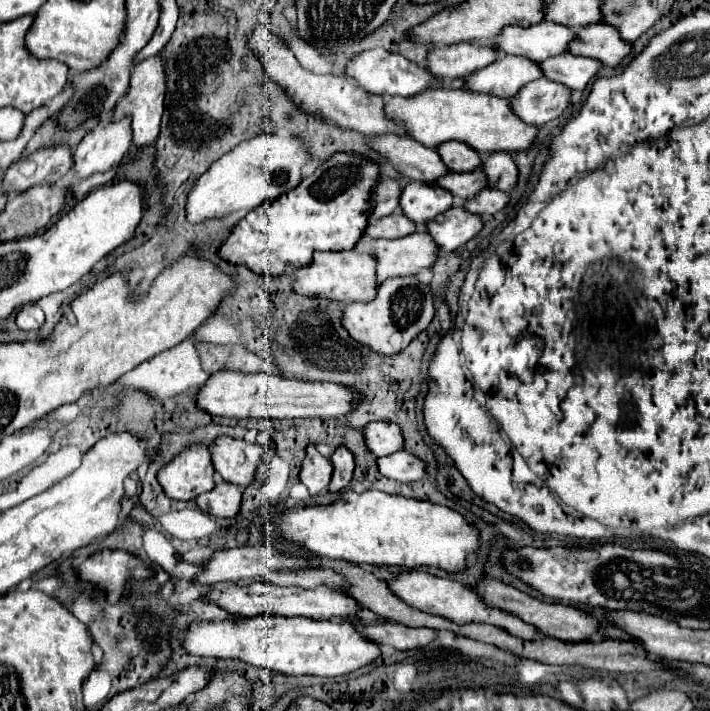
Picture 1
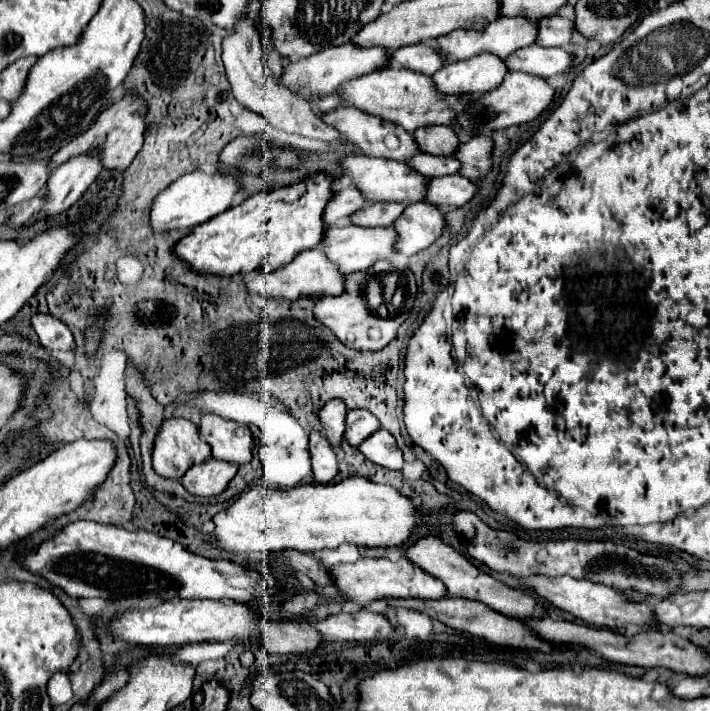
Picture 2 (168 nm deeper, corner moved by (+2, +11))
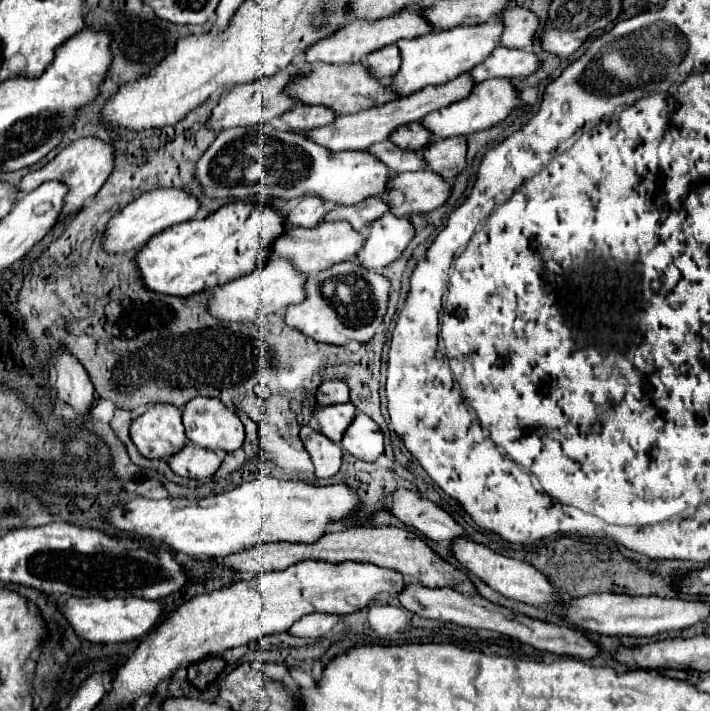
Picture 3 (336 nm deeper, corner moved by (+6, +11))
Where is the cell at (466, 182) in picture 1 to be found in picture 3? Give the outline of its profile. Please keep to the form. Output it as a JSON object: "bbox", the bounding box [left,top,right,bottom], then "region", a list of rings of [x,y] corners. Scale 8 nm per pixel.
{"bbox":[368,139,424,171],"region":[[[388,139],[372,145],[368,149],[368,153],[370,151],[374,153],[374,157],[380,157],[380,161],[384,161],[384,165],[392,171],[420,171],[420,169],[424,169],[424,161],[418,151],[400,149],[396,145],[392,145],[392,141],[388,141]]]}

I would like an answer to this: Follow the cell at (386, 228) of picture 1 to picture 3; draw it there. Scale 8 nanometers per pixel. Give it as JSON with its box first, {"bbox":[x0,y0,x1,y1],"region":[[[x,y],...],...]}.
{"bbox":[324,197,388,233],"region":[[[368,197],[356,205],[334,205],[324,221],[348,221],[358,233],[366,233],[368,225],[382,217],[388,211],[388,205],[380,197]]]}

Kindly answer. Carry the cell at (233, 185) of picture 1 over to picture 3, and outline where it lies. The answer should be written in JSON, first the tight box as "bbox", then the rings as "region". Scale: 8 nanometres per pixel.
{"bbox":[104,189,198,253],"region":[[[182,189],[148,191],[142,197],[138,197],[136,201],[128,203],[120,213],[116,213],[108,221],[108,225],[104,229],[104,251],[106,253],[126,253],[126,251],[138,249],[156,233],[160,233],[160,231],[176,225],[176,223],[184,223],[184,221],[194,219],[196,211],[198,211],[198,199],[188,195]]]}

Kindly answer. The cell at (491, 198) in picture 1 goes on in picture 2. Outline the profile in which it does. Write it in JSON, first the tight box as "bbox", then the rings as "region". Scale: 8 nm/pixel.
{"bbox":[428,175,480,207],"region":[[[446,175],[446,177],[436,177],[436,179],[430,179],[432,185],[428,185],[428,201],[438,205],[438,207],[462,207],[466,205],[468,201],[472,201],[472,197],[480,191],[480,185],[462,177],[462,175]]]}

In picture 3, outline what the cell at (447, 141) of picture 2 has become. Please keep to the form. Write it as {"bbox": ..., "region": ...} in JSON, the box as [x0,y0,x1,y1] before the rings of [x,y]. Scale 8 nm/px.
{"bbox":[390,123,432,151],"region":[[[412,123],[412,125],[402,125],[398,127],[390,141],[394,145],[398,145],[400,149],[408,149],[408,151],[420,151],[424,145],[428,145],[432,133],[428,133],[420,123]]]}

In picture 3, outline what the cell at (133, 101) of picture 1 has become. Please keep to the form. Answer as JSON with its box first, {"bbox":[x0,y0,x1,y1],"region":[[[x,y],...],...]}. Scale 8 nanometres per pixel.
{"bbox":[16,137,114,221],"region":[[[86,137],[86,139],[78,139],[74,143],[70,143],[66,149],[62,149],[54,161],[50,161],[46,167],[38,169],[38,171],[32,171],[28,173],[20,185],[16,187],[18,193],[30,193],[34,189],[38,189],[42,183],[46,181],[60,181],[68,187],[68,193],[64,197],[64,205],[62,205],[62,213],[60,213],[60,219],[58,221],[64,221],[68,215],[74,215],[82,209],[82,205],[86,203],[86,199],[94,197],[100,187],[104,185],[104,181],[108,179],[110,171],[112,171],[112,165],[114,165],[114,153],[112,153],[112,147],[100,139],[94,139],[94,137]]]}

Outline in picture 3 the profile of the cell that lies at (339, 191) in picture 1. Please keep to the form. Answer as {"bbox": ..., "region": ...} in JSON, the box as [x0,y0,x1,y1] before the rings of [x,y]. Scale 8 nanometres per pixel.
{"bbox":[134,203,284,297],"region":[[[230,203],[202,221],[192,219],[178,223],[154,235],[152,241],[138,249],[134,263],[146,289],[162,295],[188,297],[256,269],[262,261],[262,253],[264,259],[270,255],[272,241],[280,233],[284,233],[284,221],[280,221],[280,215],[274,209]]]}

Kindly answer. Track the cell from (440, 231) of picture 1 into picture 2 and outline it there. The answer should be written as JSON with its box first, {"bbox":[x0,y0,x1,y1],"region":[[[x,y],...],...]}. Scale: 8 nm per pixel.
{"bbox":[396,201,446,255],"region":[[[420,201],[416,205],[406,205],[400,221],[396,221],[398,231],[398,253],[416,255],[418,251],[428,249],[446,229],[446,217],[440,207]]]}

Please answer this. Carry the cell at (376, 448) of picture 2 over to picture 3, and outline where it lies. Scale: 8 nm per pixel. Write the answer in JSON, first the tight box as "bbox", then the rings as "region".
{"bbox":[342,413,384,461],"region":[[[356,413],[342,437],[342,449],[362,461],[374,461],[384,453],[384,437],[380,427],[364,413]]]}

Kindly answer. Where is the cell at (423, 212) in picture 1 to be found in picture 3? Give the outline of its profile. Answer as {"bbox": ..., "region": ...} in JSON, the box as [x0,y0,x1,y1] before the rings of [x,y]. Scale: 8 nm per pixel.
{"bbox":[194,123,392,205],"region":[[[270,123],[218,133],[194,171],[204,195],[212,199],[250,199],[258,195],[290,201],[312,193],[340,205],[356,205],[366,197],[378,197],[384,193],[388,177],[392,177],[392,171],[368,151],[334,153],[300,133],[282,131]]]}

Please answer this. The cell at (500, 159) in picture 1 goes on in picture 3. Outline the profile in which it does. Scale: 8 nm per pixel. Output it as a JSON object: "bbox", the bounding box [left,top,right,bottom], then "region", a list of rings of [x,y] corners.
{"bbox":[420,137,466,179],"region":[[[448,137],[444,141],[430,141],[420,155],[424,157],[430,171],[438,173],[444,179],[452,179],[466,167],[466,139]]]}

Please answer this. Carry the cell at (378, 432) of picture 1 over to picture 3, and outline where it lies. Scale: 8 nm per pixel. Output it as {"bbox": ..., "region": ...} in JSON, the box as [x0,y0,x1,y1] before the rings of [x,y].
{"bbox":[312,403,356,445],"region":[[[342,403],[342,405],[316,405],[316,409],[312,411],[314,419],[320,425],[320,431],[330,437],[332,441],[336,441],[336,445],[340,445],[340,437],[344,433],[344,429],[350,425],[352,415],[356,415],[356,407],[352,403]]]}

